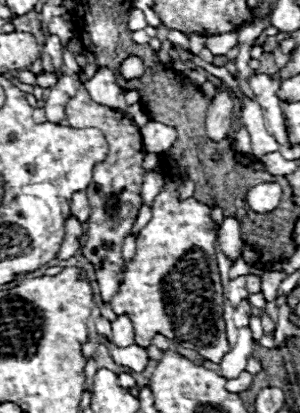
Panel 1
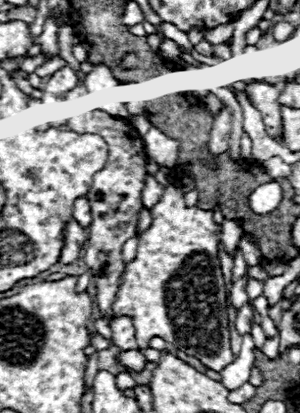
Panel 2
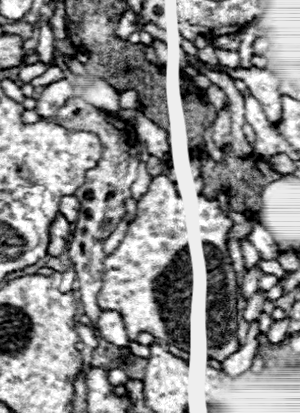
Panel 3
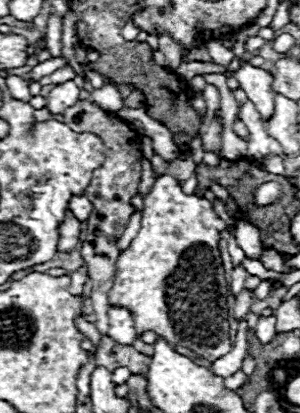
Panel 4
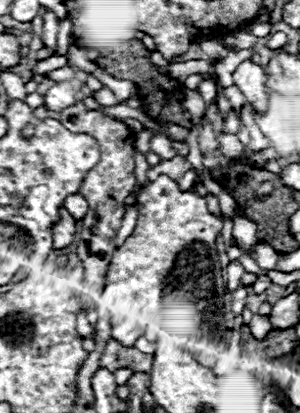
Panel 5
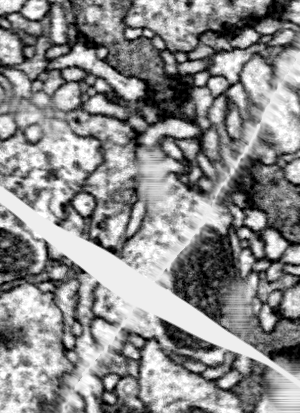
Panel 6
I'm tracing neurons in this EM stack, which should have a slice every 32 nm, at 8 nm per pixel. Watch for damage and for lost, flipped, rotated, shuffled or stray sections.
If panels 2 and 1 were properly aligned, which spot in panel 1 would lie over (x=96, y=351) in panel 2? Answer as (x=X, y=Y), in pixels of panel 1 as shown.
(x=95, y=348)

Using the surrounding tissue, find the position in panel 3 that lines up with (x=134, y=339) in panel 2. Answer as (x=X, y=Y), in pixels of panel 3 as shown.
(x=125, y=337)

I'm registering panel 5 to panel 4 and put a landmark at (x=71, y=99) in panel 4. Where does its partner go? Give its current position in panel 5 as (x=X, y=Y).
(x=67, y=98)

